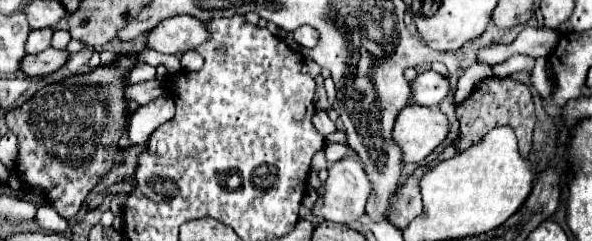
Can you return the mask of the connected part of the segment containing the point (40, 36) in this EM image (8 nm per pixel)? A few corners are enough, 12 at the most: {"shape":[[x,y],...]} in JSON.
{"shape":[[52,27],[30,31],[26,53],[48,49]]}

